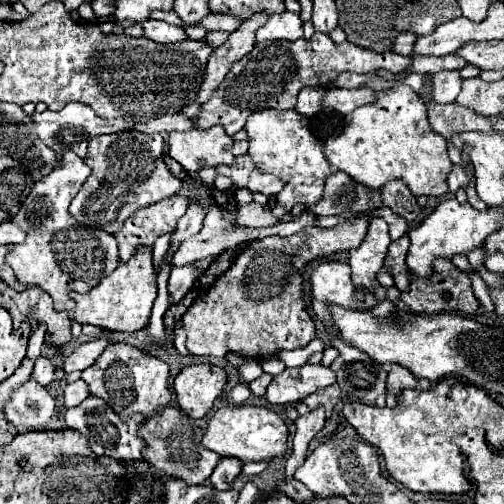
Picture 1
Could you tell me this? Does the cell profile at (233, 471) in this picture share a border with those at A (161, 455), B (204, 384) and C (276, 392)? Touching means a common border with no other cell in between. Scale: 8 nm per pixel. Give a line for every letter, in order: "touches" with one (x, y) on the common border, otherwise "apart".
A: touches (214, 470)
B: apart
C: apart

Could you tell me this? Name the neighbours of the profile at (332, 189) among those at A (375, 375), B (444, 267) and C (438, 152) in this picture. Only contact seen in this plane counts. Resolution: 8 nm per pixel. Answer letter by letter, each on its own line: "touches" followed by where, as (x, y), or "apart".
A: apart
B: apart
C: touches (355, 181)

